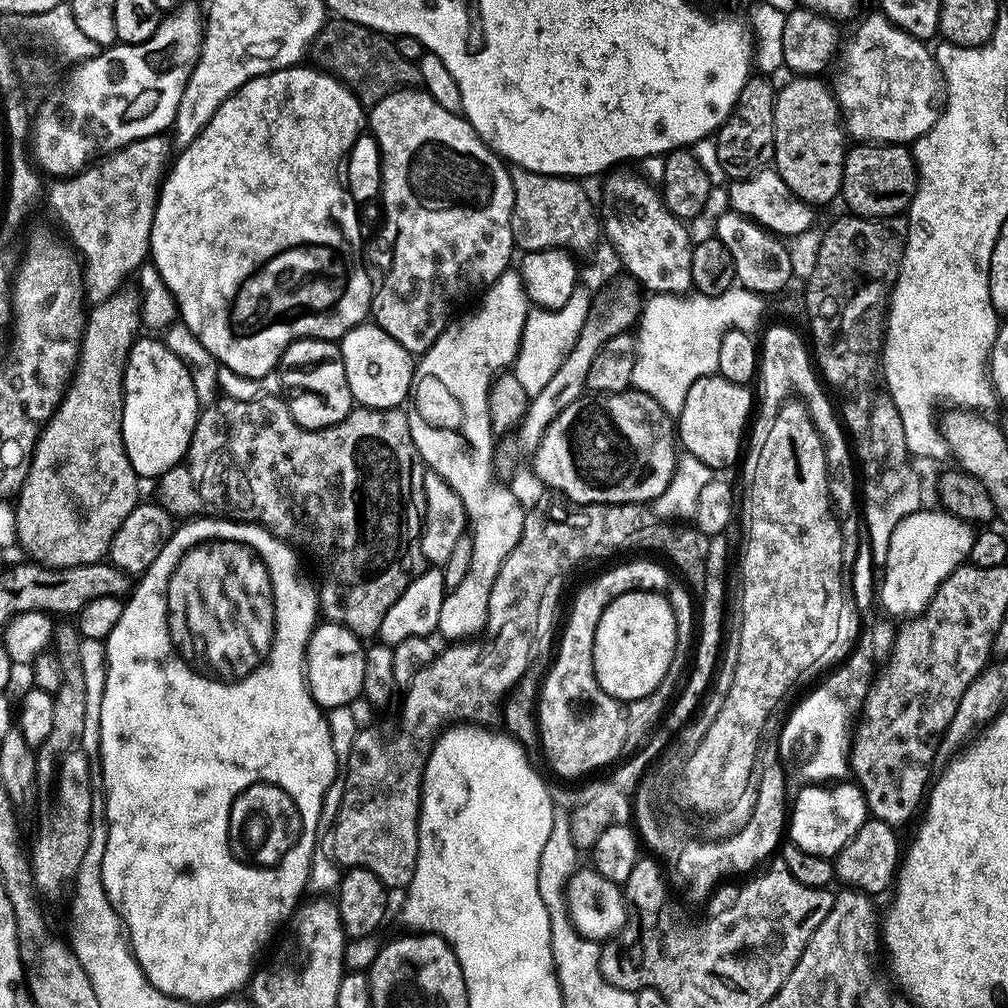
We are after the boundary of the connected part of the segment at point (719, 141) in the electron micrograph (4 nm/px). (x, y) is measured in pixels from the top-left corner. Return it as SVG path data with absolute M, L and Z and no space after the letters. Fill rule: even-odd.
M749 75L747 82L742 86L742 92L738 94L738 102L734 110L729 114L728 120L715 133L718 159L722 164L725 177L732 180L744 180L747 176L753 176L761 168L771 165L774 160L774 102L777 89L764 76Z

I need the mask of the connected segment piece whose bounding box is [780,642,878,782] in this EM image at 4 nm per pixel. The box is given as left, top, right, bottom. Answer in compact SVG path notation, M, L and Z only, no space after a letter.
M857 643L843 663L833 667L816 685L821 684L809 696L802 697L797 702L796 709L789 714L788 721L780 732L780 756L786 763L792 764L793 770L804 782L840 782L849 775L854 721L859 717L864 699L868 697L877 668L878 661L871 654L870 644Z

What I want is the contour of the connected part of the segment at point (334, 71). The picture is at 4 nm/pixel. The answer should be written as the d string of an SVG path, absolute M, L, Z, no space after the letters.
M343 18L329 19L312 39L310 60L319 71L335 76L340 83L345 84L365 106L377 104L391 92L405 86L420 84L419 67L398 54L393 37Z

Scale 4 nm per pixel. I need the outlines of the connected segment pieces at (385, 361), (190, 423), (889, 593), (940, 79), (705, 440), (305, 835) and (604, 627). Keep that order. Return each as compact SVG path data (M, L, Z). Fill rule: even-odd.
M365 322L359 324L357 328L351 328L345 336L341 336L339 341L340 353L342 354L342 362L346 366L346 382L350 382L350 394L352 395L353 401L357 405L366 408L400 408L401 405L409 399L412 390L412 373L414 371L414 356L413 353L407 352L398 342L394 342L394 338L390 338L390 334L386 334L386 330L382 330L374 322Z
M137 339L128 352L128 361L124 367L124 405L122 406L122 442L126 446L130 466L134 466L137 477L159 478L184 459L192 441L196 419L199 418L201 411L202 406L196 397L192 374L187 364L183 364L169 350L163 339Z
M935 511L910 513L898 522L890 534L886 562L882 565L884 577L881 575L878 580L878 600L893 617L904 618L923 612L940 583L968 560L974 535L973 525L949 512Z
M872 10L847 44L843 45L834 83L847 135L856 142L908 146L929 132L946 99L944 77L929 45L894 26L879 10Z
M719 374L703 376L690 386L690 394L686 394L686 406L682 406L678 417L678 440L683 451L688 452L698 462L706 462L713 470L728 468L740 456L740 443L744 440L744 427L748 424L748 415L752 412L752 396L749 389L742 384L727 381Z
M192 518L173 531L172 536L162 546L158 558L148 568L148 571L139 577L140 585L131 589L130 595L124 600L122 618L118 618L118 626L110 630L107 641L104 645L106 650L106 690L102 694L102 718L100 719L100 759L99 767L104 767L104 784L108 787L108 797L102 800L104 805L104 815L108 818L108 837L106 838L106 854L102 858L102 882L114 910L119 914L120 919L126 929L126 935L133 956L142 966L148 981L153 984L162 994L174 997L175 1000L192 1004L208 1004L211 1000L217 1002L236 994L236 991L247 985L253 979L254 969L257 967L256 955L260 952L260 947L271 938L276 932L276 927L280 923L291 917L301 903L302 897L308 888L308 875L312 869L312 853L317 851L318 841L316 839L315 827L318 823L319 811L322 808L323 796L327 788L334 782L338 775L333 743L331 742L330 728L328 726L327 715L322 711L320 705L315 704L308 689L308 677L304 671L304 655L306 646L313 628L318 623L318 592L300 577L300 560L297 549L285 540L279 540L274 534L270 534L259 524L249 524L247 522L237 522L227 518Z
M631 592L608 601L602 618L598 618L598 630L594 634L594 674L598 678L598 686L602 686L602 690L606 690L606 694L610 694L616 700L632 701L652 694L652 691L662 682L662 678L666 678L666 670L670 670L670 662L674 658L675 645L676 623L674 622L674 610L670 610L670 602L667 595L658 592Z

